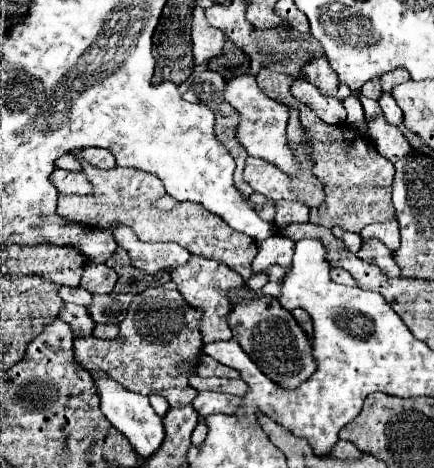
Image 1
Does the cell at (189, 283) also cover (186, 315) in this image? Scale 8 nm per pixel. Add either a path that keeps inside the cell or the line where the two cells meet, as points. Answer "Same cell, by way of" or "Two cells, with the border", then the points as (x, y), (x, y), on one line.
Two cells, with the border (177, 290), (191, 306), (202, 310), (203, 319), (201, 320), (200, 331), (204, 343)

